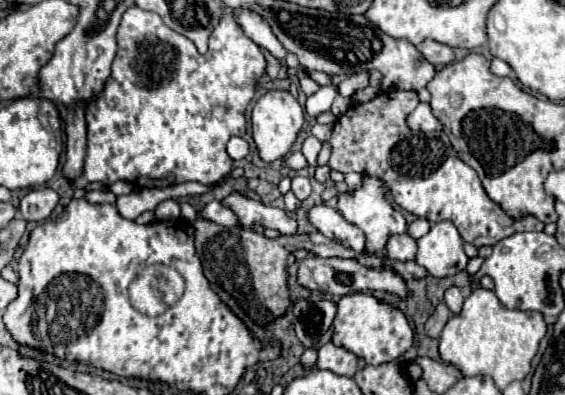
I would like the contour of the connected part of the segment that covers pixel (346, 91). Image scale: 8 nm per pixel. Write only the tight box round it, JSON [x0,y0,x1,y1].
[337,73,369,97]

